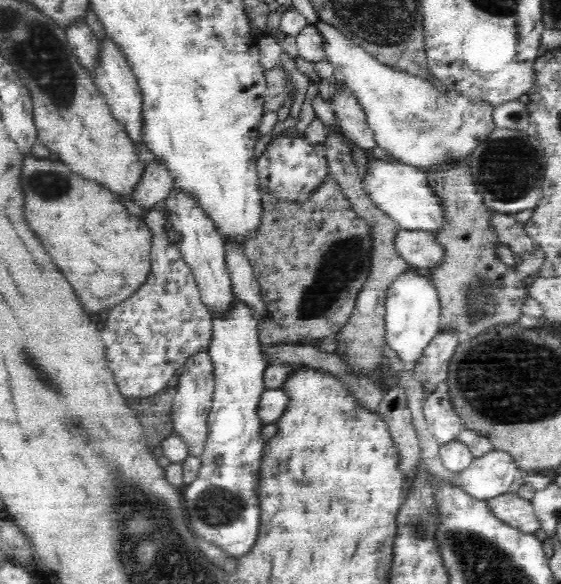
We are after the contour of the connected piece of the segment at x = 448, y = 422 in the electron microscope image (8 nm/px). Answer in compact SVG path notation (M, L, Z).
M446 380L440 382L437 388L424 398L423 410L427 428L440 445L457 438L463 425L460 416L452 407Z

